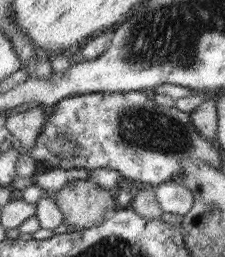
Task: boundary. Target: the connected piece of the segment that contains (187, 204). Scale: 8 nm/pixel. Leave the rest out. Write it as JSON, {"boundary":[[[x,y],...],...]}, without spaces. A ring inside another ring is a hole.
{"boundary":[[[171,179],[154,187],[155,197],[164,213],[189,214],[193,208],[193,194],[178,180]]]}

